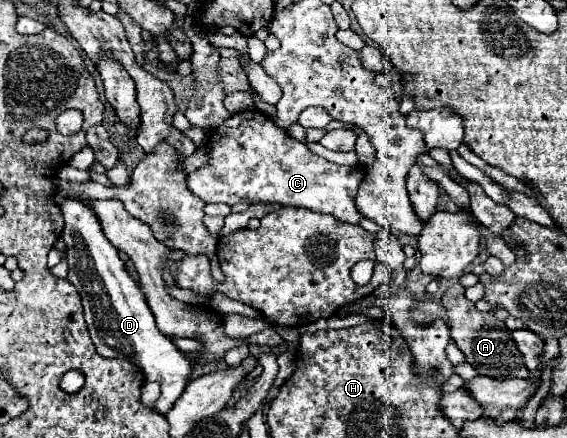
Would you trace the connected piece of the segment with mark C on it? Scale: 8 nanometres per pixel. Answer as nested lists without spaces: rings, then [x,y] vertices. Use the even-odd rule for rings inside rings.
[[[246,110],[240,114],[232,114],[226,122],[214,128],[208,138],[208,156],[210,156],[208,164],[188,174],[188,190],[196,194],[198,198],[202,198],[206,204],[224,202],[228,206],[234,206],[242,200],[250,204],[278,202],[284,206],[302,206],[318,214],[330,214],[340,222],[358,224],[362,220],[362,216],[356,212],[354,196],[356,196],[356,188],[360,186],[360,180],[364,178],[364,168],[332,164],[312,154],[304,144],[290,138],[286,130],[278,128],[266,114],[258,110]]]

